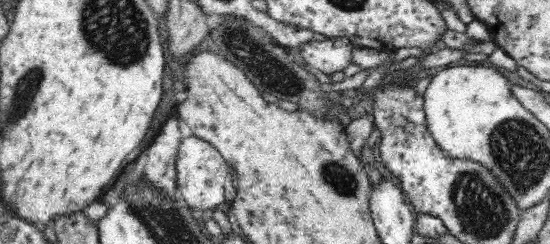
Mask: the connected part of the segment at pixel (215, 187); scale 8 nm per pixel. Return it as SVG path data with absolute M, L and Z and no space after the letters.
M187 137L183 139L177 153L177 189L181 197L187 201L191 209L200 214L204 209L214 208L225 201L224 188L225 181L230 175L225 158L215 147L199 137Z

